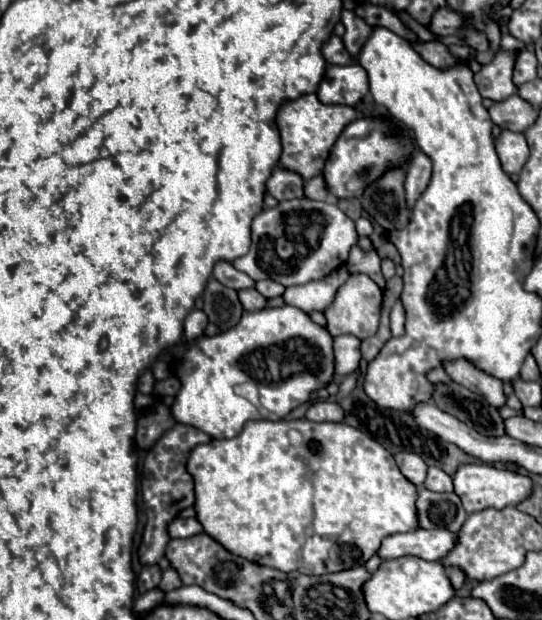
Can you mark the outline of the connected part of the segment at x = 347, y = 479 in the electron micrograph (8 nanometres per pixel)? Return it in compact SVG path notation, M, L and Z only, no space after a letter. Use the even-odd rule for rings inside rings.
M307 419L301 421L247 421L245 429L233 437L233 439L213 439L207 445L197 445L187 461L187 469L193 475L195 483L197 483L197 501L195 501L195 511L197 511L197 519L203 525L203 529L217 539L227 551L245 557L253 563L259 565L267 565L267 567L275 567L279 571L299 571L305 575L325 575L325 573L335 573L335 571L343 571L343 569L353 569L359 565L365 565L373 555L377 555L377 549L381 547L381 541L389 535L395 533L407 533L407 531L415 531L419 529L417 525L417 485L413 485L397 467L393 455L389 455L389 471L387 471L387 449L383 445L379 445L377 441L373 441L369 435L361 433L359 429L345 425L345 423L313 423ZM291 433L299 433L301 441L291 441L289 435ZM339 545L351 545L351 549L355 549L355 557L335 557L335 561L329 557L329 551L333 547Z

